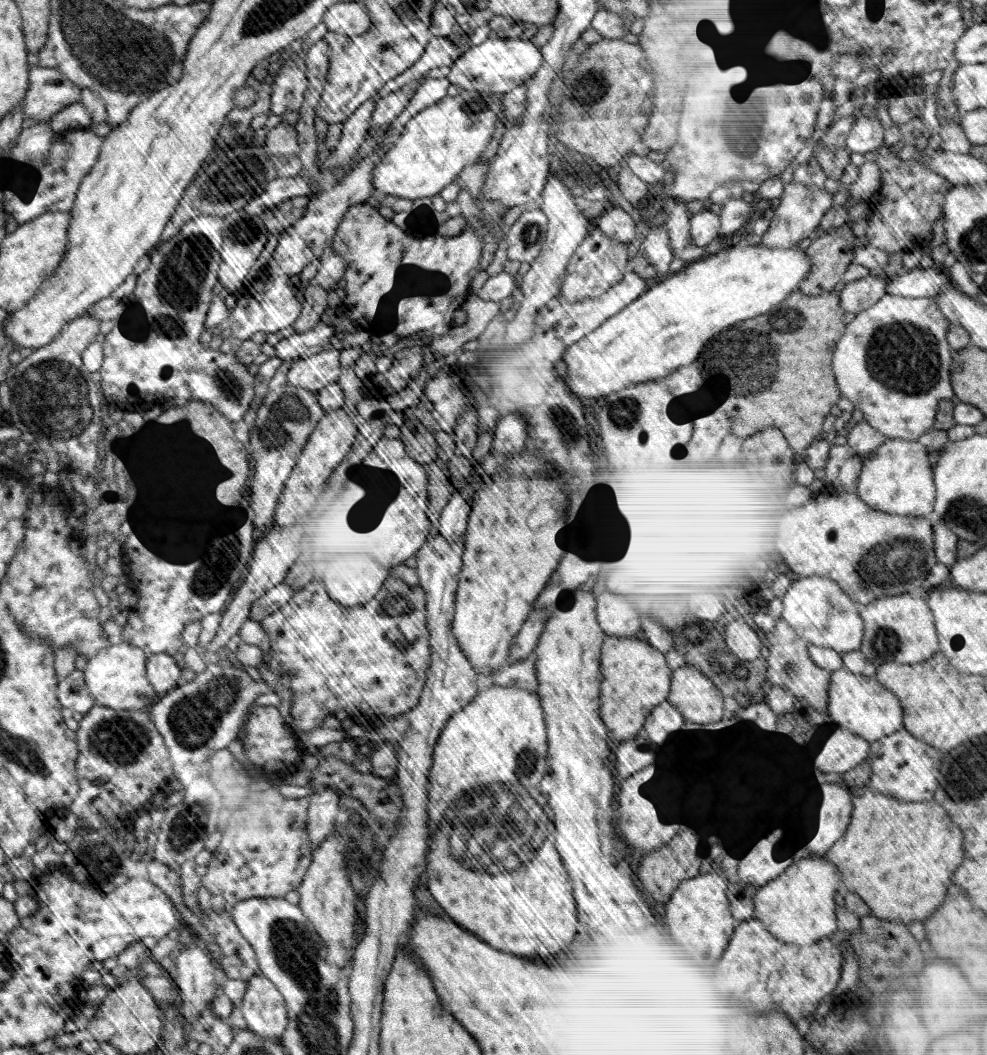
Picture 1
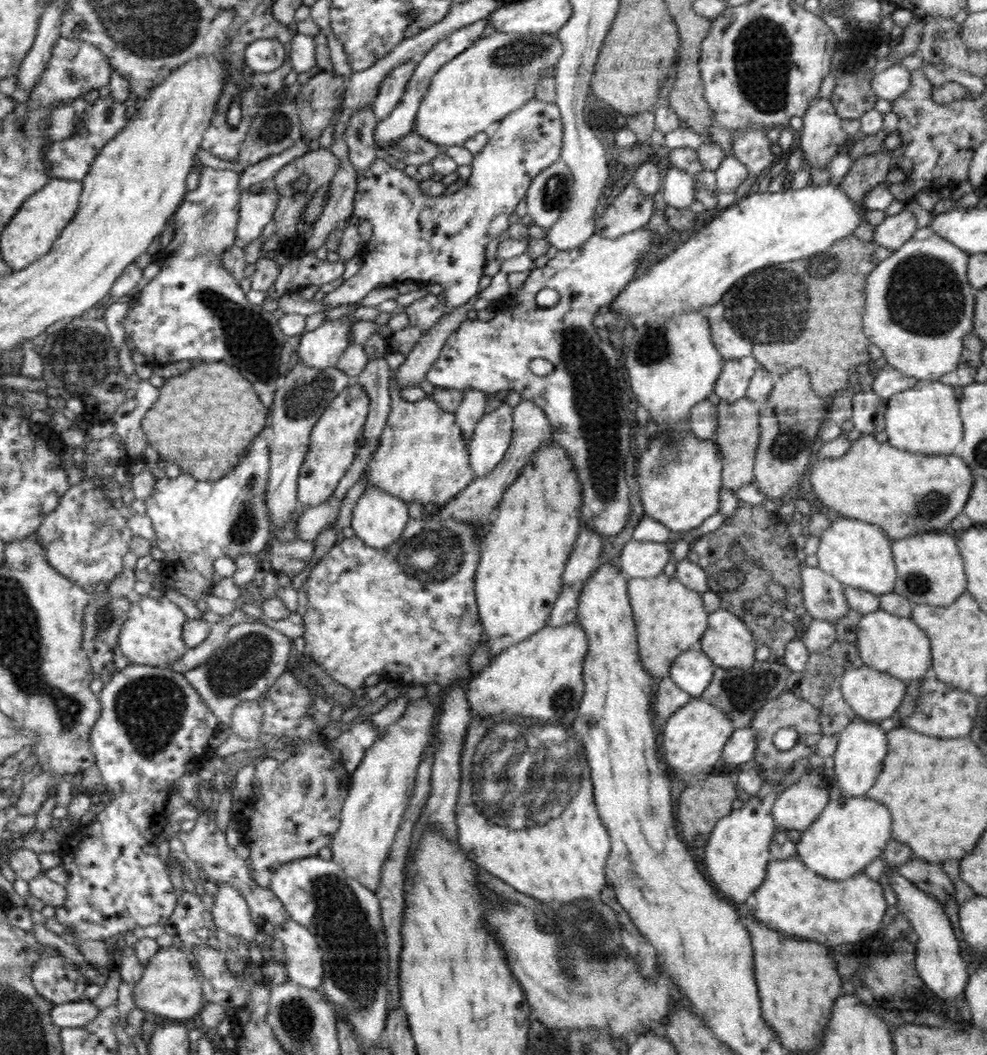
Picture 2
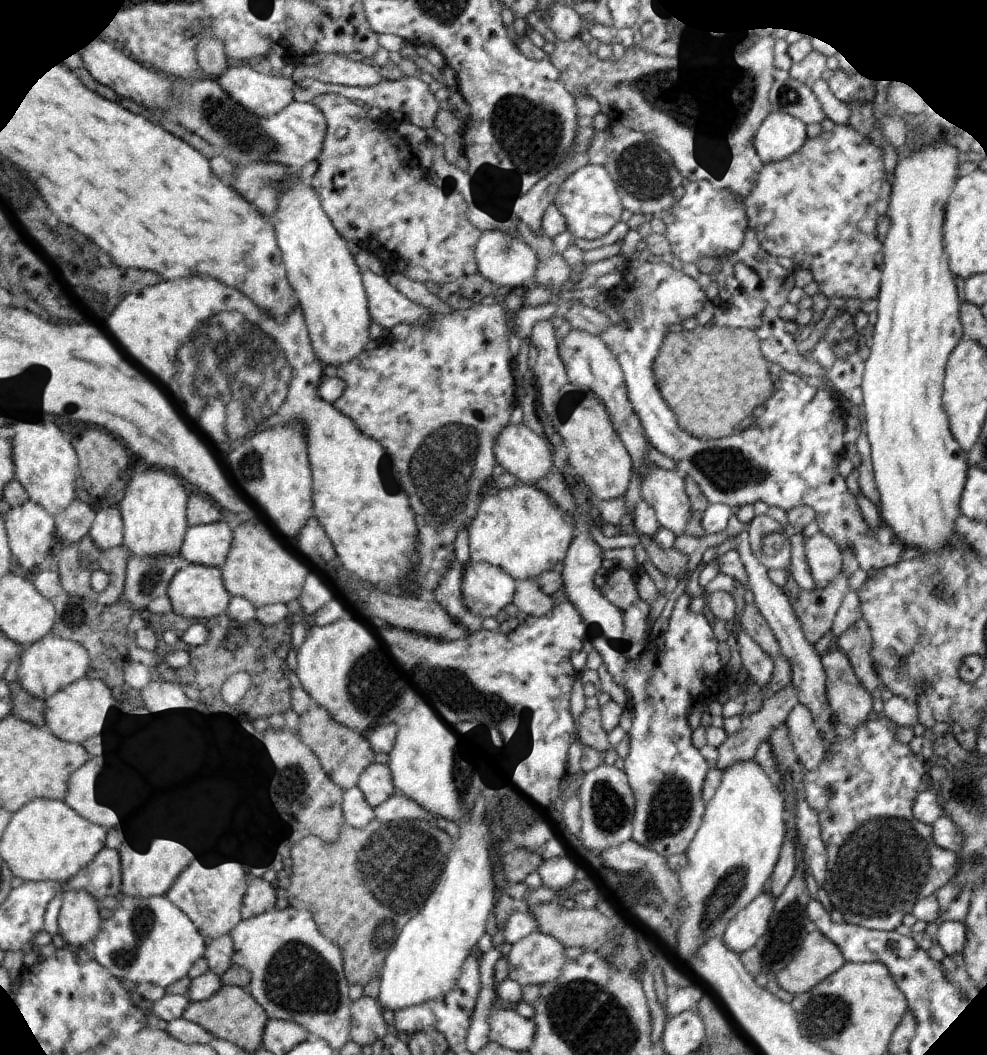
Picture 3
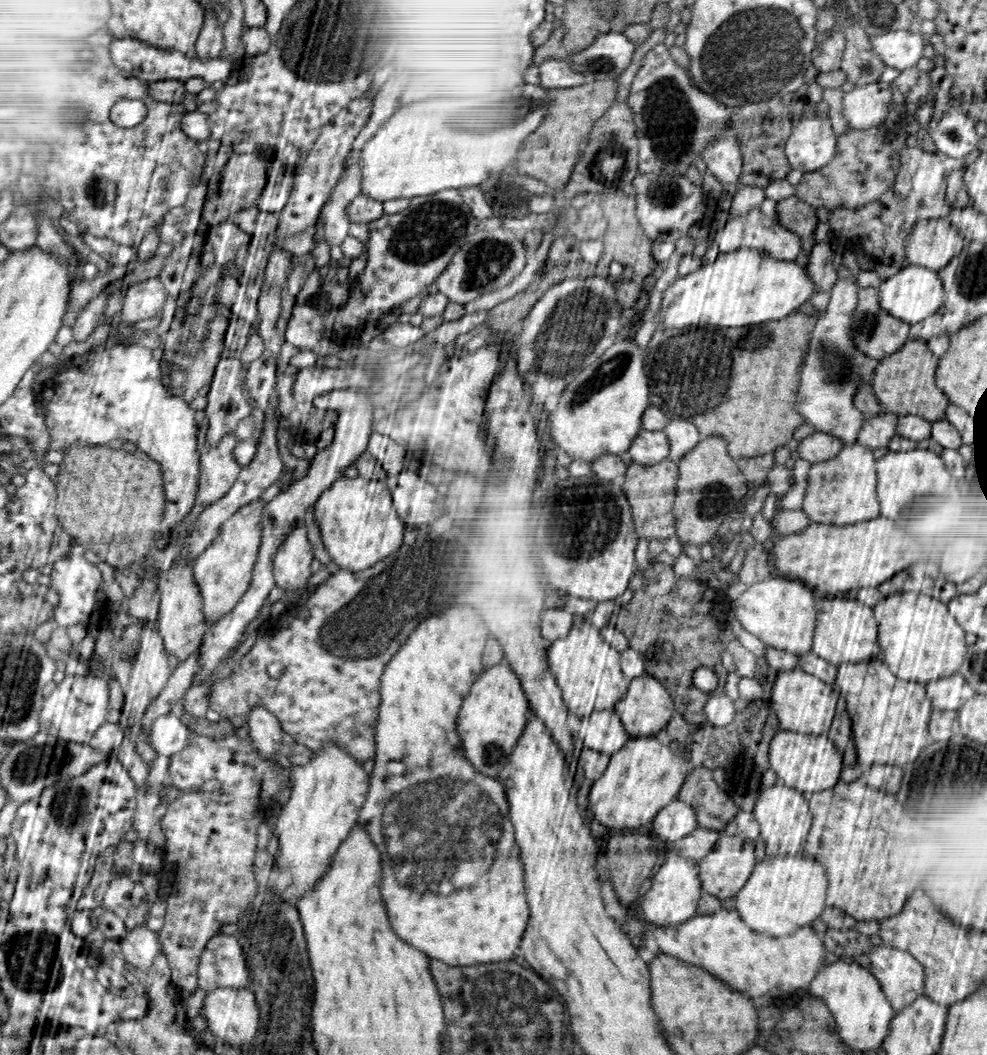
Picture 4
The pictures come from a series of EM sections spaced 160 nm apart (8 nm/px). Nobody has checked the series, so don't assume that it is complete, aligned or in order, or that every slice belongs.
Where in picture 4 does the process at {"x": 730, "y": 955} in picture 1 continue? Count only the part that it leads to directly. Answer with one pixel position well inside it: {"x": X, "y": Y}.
{"x": 758, "y": 965}

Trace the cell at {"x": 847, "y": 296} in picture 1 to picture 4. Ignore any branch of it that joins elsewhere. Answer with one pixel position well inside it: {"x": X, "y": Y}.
{"x": 821, "y": 267}

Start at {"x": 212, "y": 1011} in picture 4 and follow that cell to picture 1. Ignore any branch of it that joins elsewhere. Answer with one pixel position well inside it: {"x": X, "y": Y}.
{"x": 265, "y": 1009}

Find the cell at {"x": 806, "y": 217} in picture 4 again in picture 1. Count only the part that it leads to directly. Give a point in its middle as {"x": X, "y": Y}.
{"x": 828, "y": 257}

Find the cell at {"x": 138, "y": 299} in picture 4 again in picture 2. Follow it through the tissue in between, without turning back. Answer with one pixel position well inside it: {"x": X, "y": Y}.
{"x": 258, "y": 203}

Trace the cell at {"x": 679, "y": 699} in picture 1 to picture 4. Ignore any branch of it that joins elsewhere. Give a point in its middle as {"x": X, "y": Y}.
{"x": 648, "y": 707}

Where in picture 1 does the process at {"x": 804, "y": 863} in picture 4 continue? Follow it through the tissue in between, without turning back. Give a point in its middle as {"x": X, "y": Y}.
{"x": 800, "y": 907}

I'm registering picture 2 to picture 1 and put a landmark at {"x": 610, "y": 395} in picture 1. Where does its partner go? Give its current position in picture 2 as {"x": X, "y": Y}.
{"x": 635, "y": 347}

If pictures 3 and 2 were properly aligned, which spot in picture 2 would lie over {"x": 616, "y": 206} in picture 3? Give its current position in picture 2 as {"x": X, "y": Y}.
{"x": 142, "y": 608}

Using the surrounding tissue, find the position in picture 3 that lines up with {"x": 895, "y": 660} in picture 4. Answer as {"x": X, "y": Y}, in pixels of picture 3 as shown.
{"x": 54, "y": 811}

